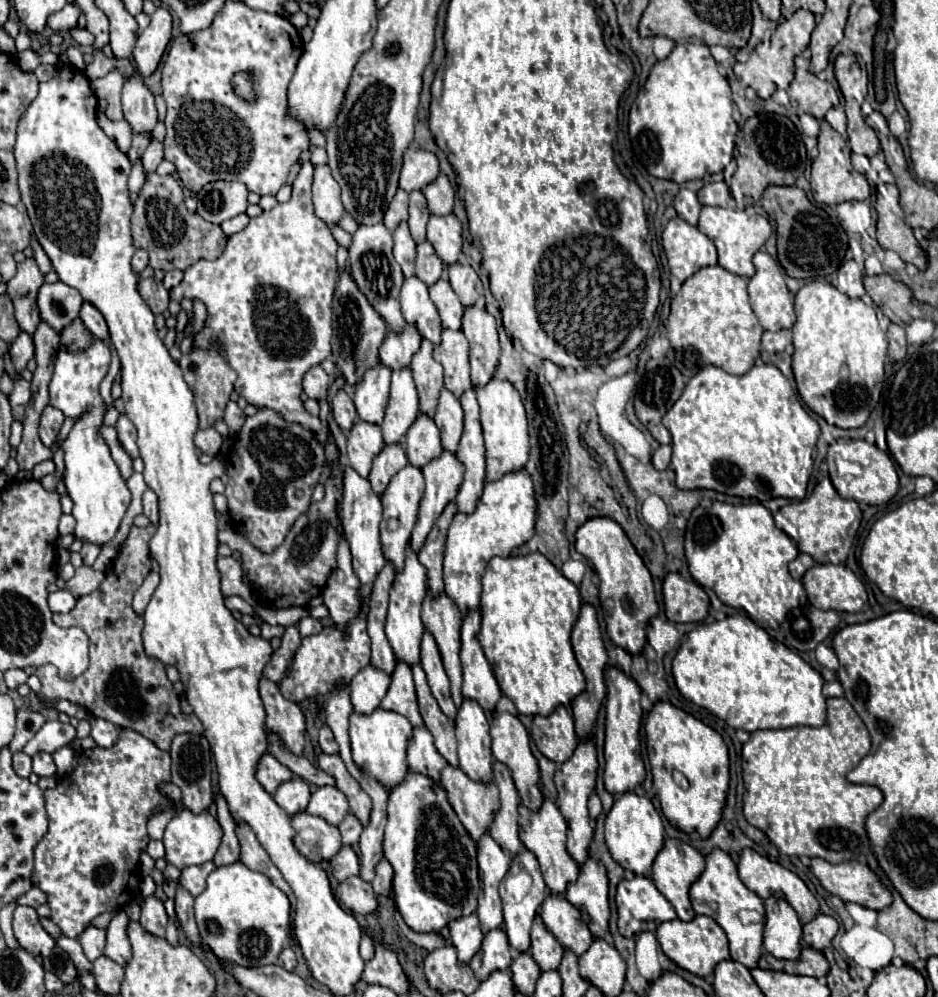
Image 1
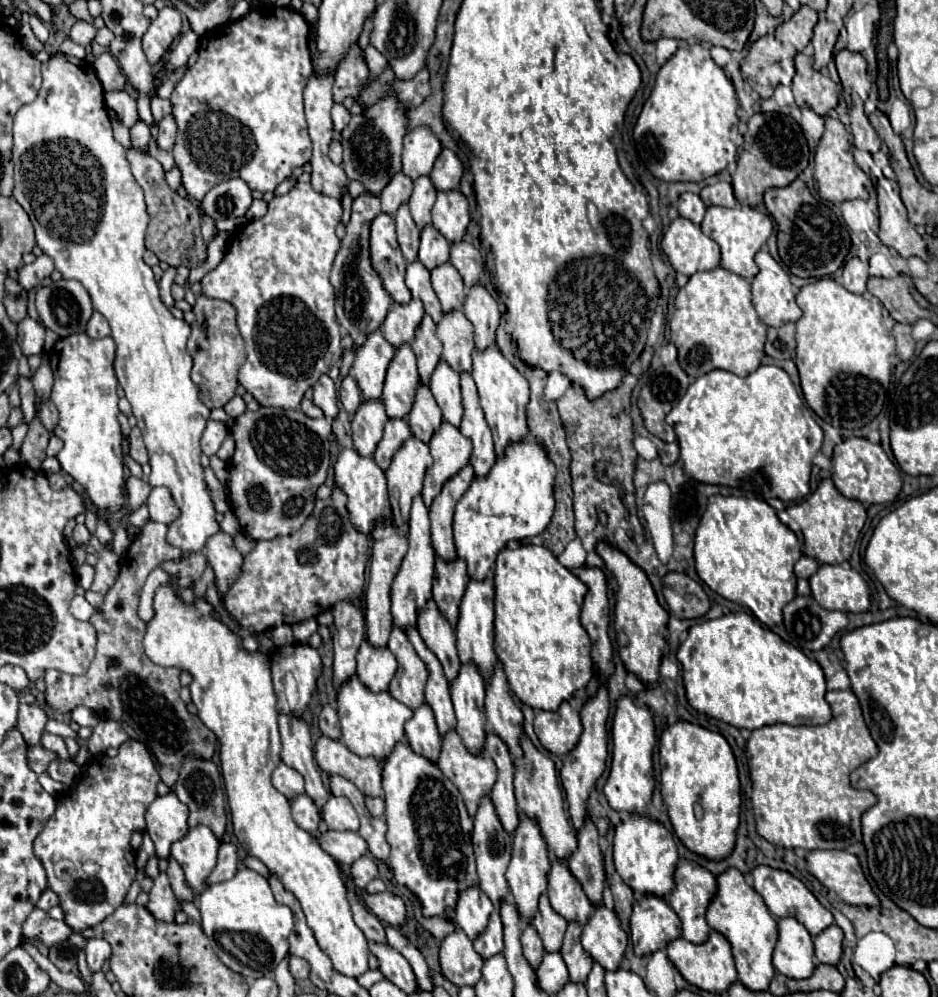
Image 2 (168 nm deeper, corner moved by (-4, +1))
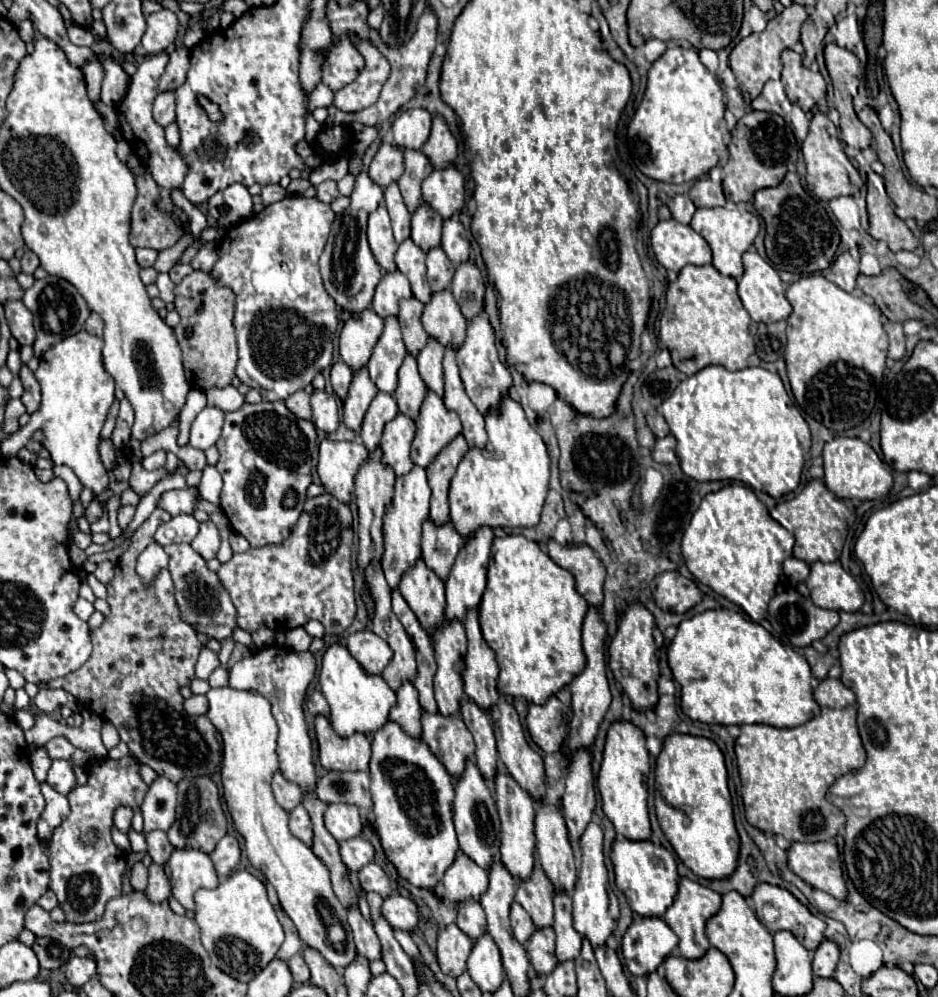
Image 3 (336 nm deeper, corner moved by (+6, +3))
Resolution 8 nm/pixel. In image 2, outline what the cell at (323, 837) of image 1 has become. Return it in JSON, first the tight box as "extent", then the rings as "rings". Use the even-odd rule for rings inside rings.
{"extent":[318,831,368,869],"rings":[[[328,831],[318,837],[318,843],[326,853],[330,853],[336,861],[340,861],[346,869],[368,851],[366,841],[352,831]]]}

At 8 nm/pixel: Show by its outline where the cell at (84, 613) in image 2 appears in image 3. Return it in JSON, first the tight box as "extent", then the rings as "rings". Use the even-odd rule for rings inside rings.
{"extent":[74,599,94,621],"rings":[[[78,599],[78,601],[74,603],[74,613],[76,613],[82,621],[88,621],[88,617],[94,613],[94,605],[88,603],[86,599]]]}

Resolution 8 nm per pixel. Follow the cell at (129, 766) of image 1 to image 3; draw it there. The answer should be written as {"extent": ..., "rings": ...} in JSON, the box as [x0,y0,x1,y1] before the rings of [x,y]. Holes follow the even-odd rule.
{"extent":[40,755,148,923],"rings":[[[126,755],[122,759],[98,759],[88,769],[88,781],[86,785],[76,785],[68,793],[70,801],[70,815],[58,825],[50,839],[40,839],[40,847],[50,859],[50,889],[56,893],[60,909],[66,915],[68,923],[88,923],[96,921],[104,913],[104,905],[108,899],[118,897],[122,893],[122,875],[126,871],[126,855],[112,843],[112,825],[114,825],[114,811],[118,807],[128,805],[126,801],[144,801],[148,793],[148,785],[140,777],[140,763]]]}

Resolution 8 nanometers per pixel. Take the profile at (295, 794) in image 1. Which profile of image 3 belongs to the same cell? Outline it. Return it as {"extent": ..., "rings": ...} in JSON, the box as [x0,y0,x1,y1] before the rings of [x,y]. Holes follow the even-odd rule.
{"extent":[288,805,312,845],"rings":[[[298,805],[288,815],[290,815],[290,831],[300,841],[304,841],[306,845],[310,845],[310,841],[312,841],[312,823],[310,823],[310,817],[308,817],[306,809],[302,805]]]}

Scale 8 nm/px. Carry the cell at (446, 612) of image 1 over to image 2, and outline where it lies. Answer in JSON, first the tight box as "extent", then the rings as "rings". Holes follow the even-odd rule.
{"extent":[432,557,470,625],"rings":[[[436,557],[434,567],[434,583],[432,583],[432,597],[438,607],[444,611],[448,621],[456,625],[460,613],[460,601],[464,597],[466,585],[470,581],[464,559],[456,557],[452,563],[444,563],[444,559]]]}

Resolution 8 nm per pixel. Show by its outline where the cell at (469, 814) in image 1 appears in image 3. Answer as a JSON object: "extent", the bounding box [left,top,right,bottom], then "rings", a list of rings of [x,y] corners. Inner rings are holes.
{"extent":[422,711,476,781],"rings":[[[424,711],[422,741],[430,747],[434,757],[446,767],[452,781],[458,781],[462,777],[466,763],[476,753],[474,739],[458,715],[442,717],[440,713],[430,715]]]}

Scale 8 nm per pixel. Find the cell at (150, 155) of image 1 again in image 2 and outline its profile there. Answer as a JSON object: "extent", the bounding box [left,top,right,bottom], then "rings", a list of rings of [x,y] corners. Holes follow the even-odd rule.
{"extent":[158,115,176,151],"rings":[[[166,115],[160,123],[160,133],[158,133],[158,147],[164,149],[164,151],[172,151],[174,147],[174,141],[176,141],[176,119],[174,115]]]}

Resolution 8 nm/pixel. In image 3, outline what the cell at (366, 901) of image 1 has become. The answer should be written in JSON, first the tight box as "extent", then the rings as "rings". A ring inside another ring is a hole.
{"extent":[382,893,418,931],"rings":[[[392,893],[382,901],[382,915],[394,929],[402,931],[412,931],[412,927],[418,923],[416,903],[398,893]]]}

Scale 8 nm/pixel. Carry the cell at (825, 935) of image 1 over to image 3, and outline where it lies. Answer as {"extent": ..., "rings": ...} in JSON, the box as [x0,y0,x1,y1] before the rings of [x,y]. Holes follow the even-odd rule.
{"extent":[812,939,838,977],"rings":[[[824,939],[818,949],[814,951],[814,959],[812,959],[812,969],[814,969],[814,975],[816,977],[832,977],[834,969],[836,969],[836,963],[838,963],[838,947],[834,941],[828,941]]]}

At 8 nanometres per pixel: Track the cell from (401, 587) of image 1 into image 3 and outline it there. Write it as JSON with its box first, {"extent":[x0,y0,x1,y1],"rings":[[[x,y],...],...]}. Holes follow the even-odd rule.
{"extent":[382,467,430,591],"rings":[[[414,467],[410,473],[396,477],[394,499],[384,517],[384,549],[386,551],[382,557],[382,571],[392,591],[400,585],[402,575],[408,569],[412,569],[416,561],[420,559],[422,525],[428,519],[428,505],[430,505],[430,487],[426,481],[426,471],[422,467]]]}

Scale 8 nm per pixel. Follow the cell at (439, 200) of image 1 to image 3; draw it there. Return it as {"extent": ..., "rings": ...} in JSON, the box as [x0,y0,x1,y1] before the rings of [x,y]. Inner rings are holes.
{"extent":[422,115,458,169],"rings":[[[434,115],[432,133],[430,133],[430,139],[426,141],[426,145],[422,147],[422,153],[430,159],[434,169],[450,167],[458,155],[456,139],[452,137],[448,125],[442,121],[440,115]]]}

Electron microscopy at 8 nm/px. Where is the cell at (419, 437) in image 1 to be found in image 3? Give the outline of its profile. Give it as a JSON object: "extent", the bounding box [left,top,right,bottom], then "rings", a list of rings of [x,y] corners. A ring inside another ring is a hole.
{"extent":[394,355,428,419],"rings":[[[406,355],[404,363],[398,371],[398,387],[394,393],[400,413],[410,417],[410,419],[416,419],[426,395],[428,395],[428,389],[418,375],[416,359],[412,355]]]}

